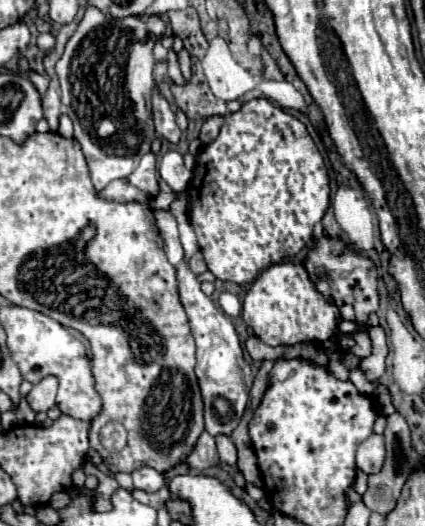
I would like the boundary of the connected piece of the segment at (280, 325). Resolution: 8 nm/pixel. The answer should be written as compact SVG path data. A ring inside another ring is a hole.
M272 264L266 268L250 286L242 306L244 322L254 330L254 334L270 344L296 344L296 342L324 342L332 332L338 332L338 316L346 320L354 320L352 306L334 306L326 302L320 294L316 294L312 282L308 280L308 272L302 264Z

